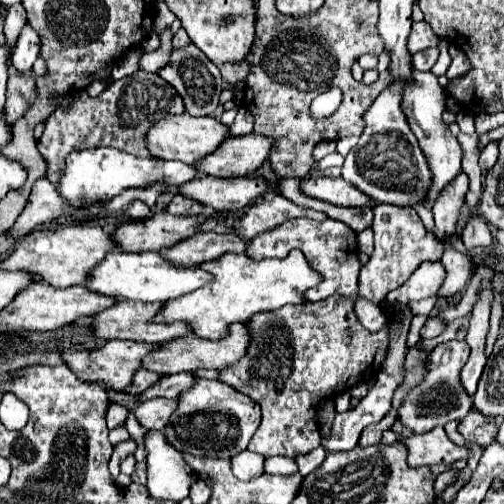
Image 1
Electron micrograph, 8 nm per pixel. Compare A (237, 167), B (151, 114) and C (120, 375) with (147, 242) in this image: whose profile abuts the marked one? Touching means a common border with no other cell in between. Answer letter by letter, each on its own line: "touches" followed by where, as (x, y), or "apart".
A: apart
B: apart
C: apart

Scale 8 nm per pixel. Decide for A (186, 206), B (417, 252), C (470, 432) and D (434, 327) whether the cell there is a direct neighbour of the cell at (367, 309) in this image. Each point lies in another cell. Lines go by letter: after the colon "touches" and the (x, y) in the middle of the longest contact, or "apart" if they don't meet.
A: apart
B: touches (369, 301)
C: apart
D: apart

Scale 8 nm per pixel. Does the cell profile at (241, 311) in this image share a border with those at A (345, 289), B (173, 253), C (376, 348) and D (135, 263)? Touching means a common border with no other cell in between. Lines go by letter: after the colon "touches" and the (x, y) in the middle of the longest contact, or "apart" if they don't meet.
A: touches (287, 255)
B: touches (221, 256)
C: touches (275, 309)
D: touches (198, 287)

